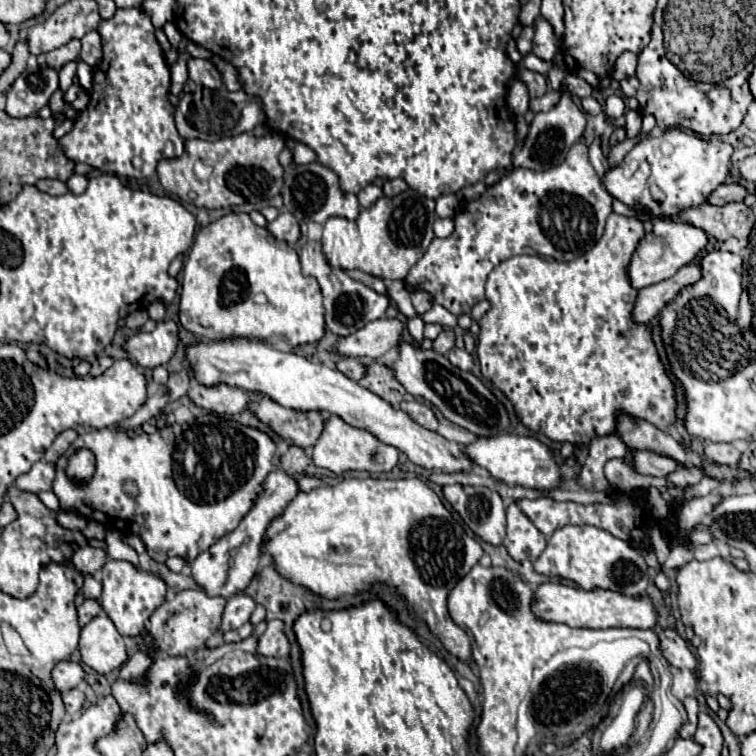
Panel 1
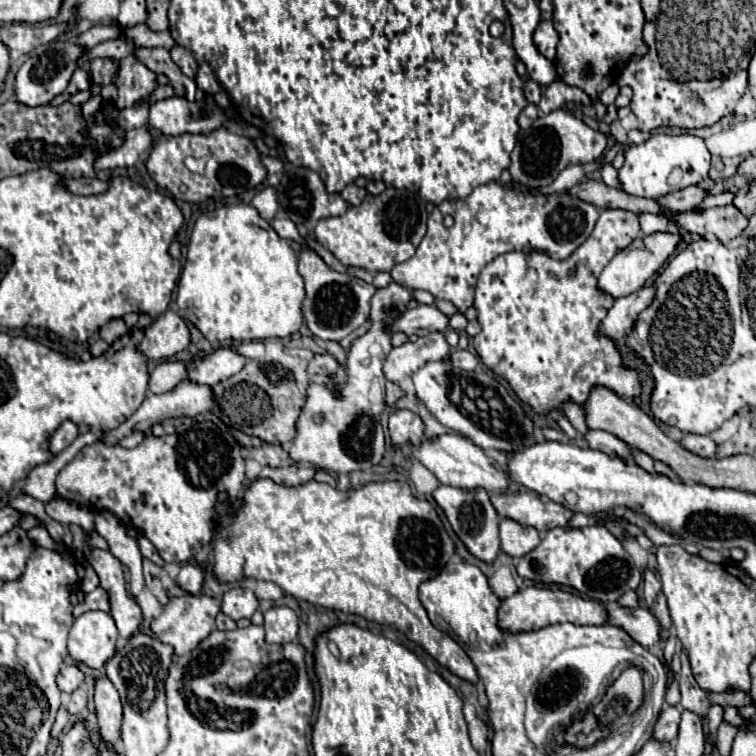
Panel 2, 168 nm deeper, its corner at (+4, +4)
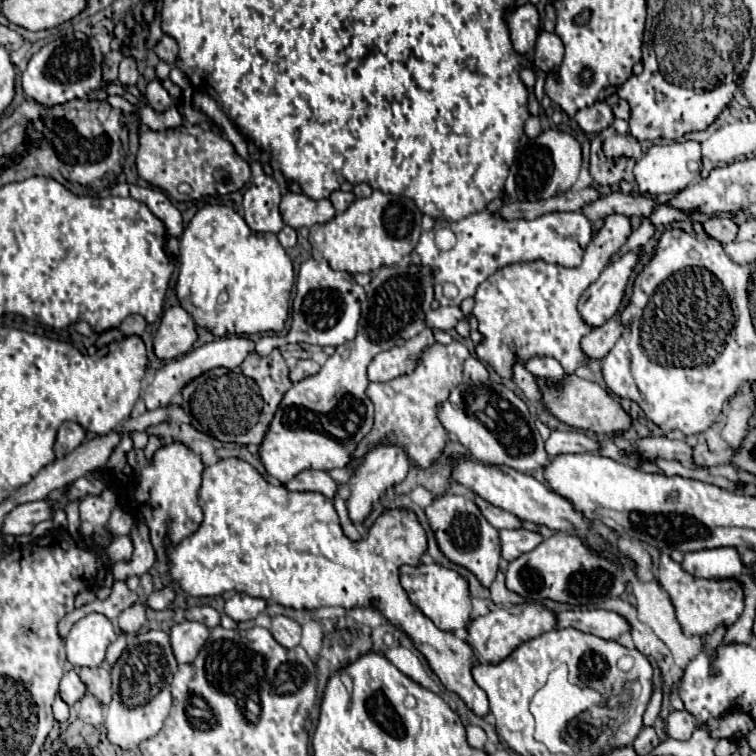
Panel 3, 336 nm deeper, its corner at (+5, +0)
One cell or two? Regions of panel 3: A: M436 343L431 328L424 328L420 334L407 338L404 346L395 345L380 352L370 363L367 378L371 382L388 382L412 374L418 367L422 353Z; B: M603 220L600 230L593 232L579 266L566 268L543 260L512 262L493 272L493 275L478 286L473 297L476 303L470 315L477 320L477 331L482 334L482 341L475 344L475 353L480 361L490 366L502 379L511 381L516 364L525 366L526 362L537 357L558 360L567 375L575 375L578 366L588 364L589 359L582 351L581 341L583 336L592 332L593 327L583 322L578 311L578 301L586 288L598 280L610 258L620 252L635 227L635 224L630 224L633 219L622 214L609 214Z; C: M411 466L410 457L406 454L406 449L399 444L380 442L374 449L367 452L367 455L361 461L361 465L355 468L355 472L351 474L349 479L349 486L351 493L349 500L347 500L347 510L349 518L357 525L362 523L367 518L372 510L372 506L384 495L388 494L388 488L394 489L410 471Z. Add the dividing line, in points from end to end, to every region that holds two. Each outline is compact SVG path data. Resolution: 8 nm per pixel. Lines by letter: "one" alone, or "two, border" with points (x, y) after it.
A: one
B: one
C: one

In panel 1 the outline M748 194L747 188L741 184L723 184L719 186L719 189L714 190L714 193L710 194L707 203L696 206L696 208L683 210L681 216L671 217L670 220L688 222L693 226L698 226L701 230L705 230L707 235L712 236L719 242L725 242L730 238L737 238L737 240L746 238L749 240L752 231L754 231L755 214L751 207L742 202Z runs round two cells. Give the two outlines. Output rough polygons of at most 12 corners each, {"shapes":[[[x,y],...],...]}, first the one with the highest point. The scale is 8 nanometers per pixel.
{"shapes":[[[723,184],[707,203],[724,206],[743,201],[748,194],[741,184]],[[742,201],[705,203],[670,220],[719,242],[749,240],[755,214]]]}

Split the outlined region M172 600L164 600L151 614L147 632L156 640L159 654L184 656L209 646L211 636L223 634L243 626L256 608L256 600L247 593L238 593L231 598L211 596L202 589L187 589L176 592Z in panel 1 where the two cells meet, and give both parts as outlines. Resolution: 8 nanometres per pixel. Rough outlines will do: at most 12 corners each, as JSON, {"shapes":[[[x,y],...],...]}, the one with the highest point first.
{"shapes":[[[176,592],[151,614],[159,654],[184,656],[217,636],[227,599]],[[247,593],[227,599],[217,636],[243,626],[256,608]]]}

